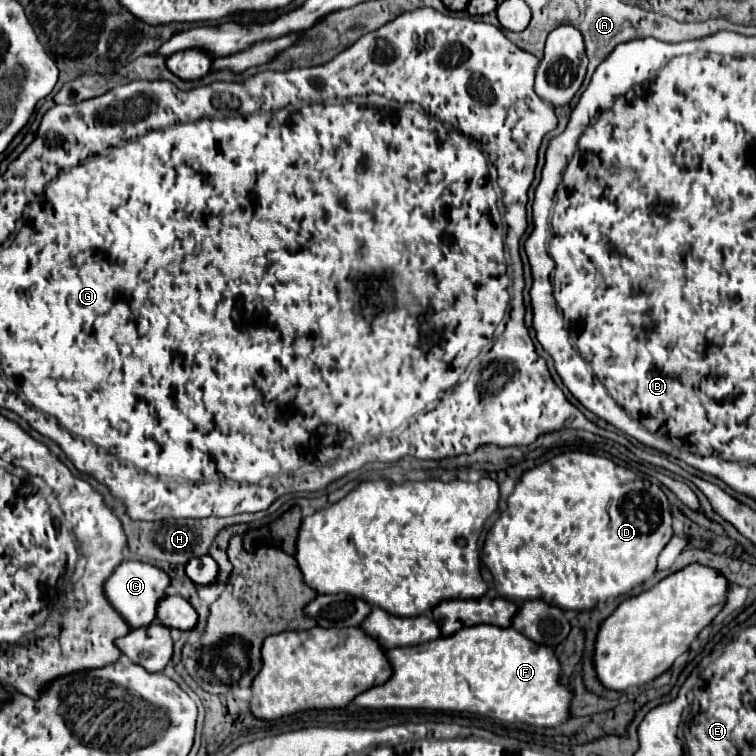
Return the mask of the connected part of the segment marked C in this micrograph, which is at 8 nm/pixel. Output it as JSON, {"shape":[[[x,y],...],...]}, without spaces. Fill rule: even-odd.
{"shape":[[[126,561],[106,581],[104,591],[106,597],[110,597],[110,601],[114,603],[114,609],[118,609],[120,615],[132,625],[132,629],[136,629],[136,627],[146,627],[156,619],[158,603],[168,595],[166,593],[168,585],[170,585],[170,577],[162,569],[142,561]]]}

